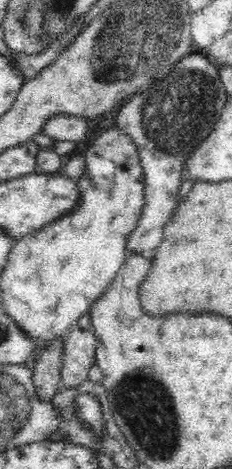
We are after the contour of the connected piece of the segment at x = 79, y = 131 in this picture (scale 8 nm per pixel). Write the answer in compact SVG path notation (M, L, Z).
M54 115L46 119L42 133L49 135L56 142L70 141L81 142L88 133L87 119L74 115Z

